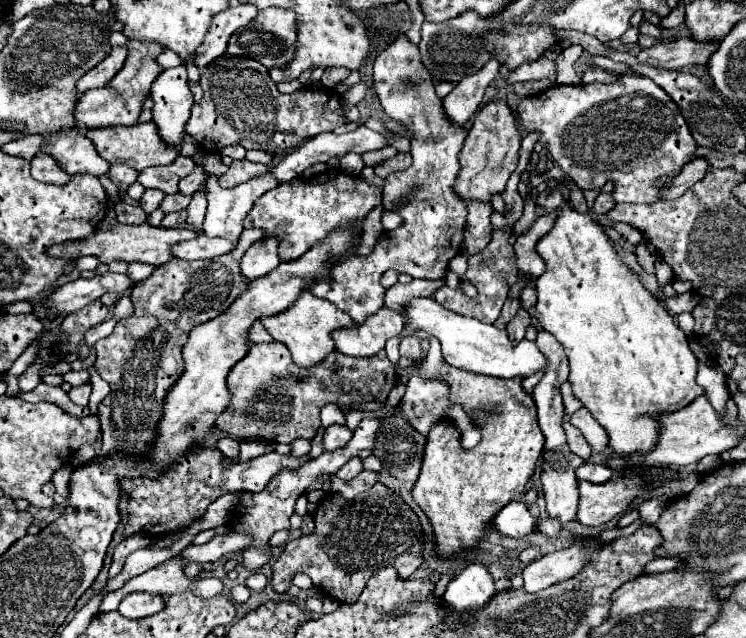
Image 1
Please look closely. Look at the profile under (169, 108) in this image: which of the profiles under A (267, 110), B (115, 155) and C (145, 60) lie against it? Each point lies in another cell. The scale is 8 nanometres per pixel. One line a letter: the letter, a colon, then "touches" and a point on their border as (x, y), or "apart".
A: touches (189, 117)
B: touches (160, 137)
C: touches (153, 82)

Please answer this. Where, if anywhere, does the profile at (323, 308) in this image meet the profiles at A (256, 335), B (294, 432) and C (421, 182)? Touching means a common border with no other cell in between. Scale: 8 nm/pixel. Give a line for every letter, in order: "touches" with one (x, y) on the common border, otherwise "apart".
A: touches (266, 330)
B: touches (293, 361)
C: touches (334, 306)

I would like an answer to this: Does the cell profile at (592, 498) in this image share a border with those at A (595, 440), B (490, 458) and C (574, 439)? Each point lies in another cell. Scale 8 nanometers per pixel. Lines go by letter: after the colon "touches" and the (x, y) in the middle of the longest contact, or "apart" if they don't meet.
A: apart
B: apart
C: apart

